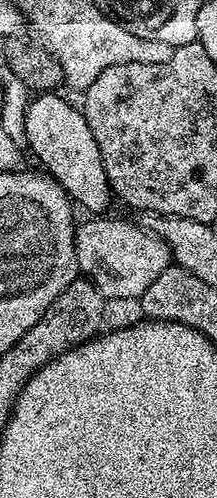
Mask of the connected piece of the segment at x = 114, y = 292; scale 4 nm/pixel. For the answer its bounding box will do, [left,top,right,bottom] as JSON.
[75,220,172,302]

